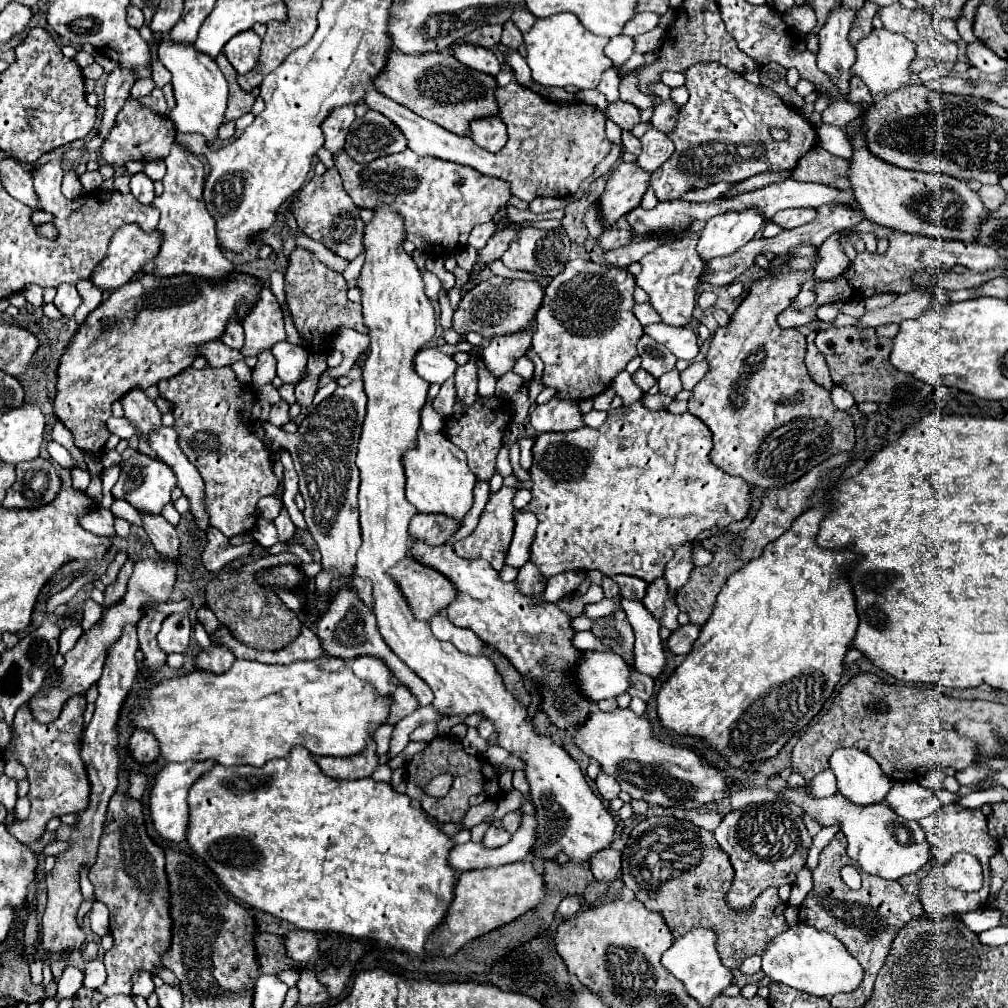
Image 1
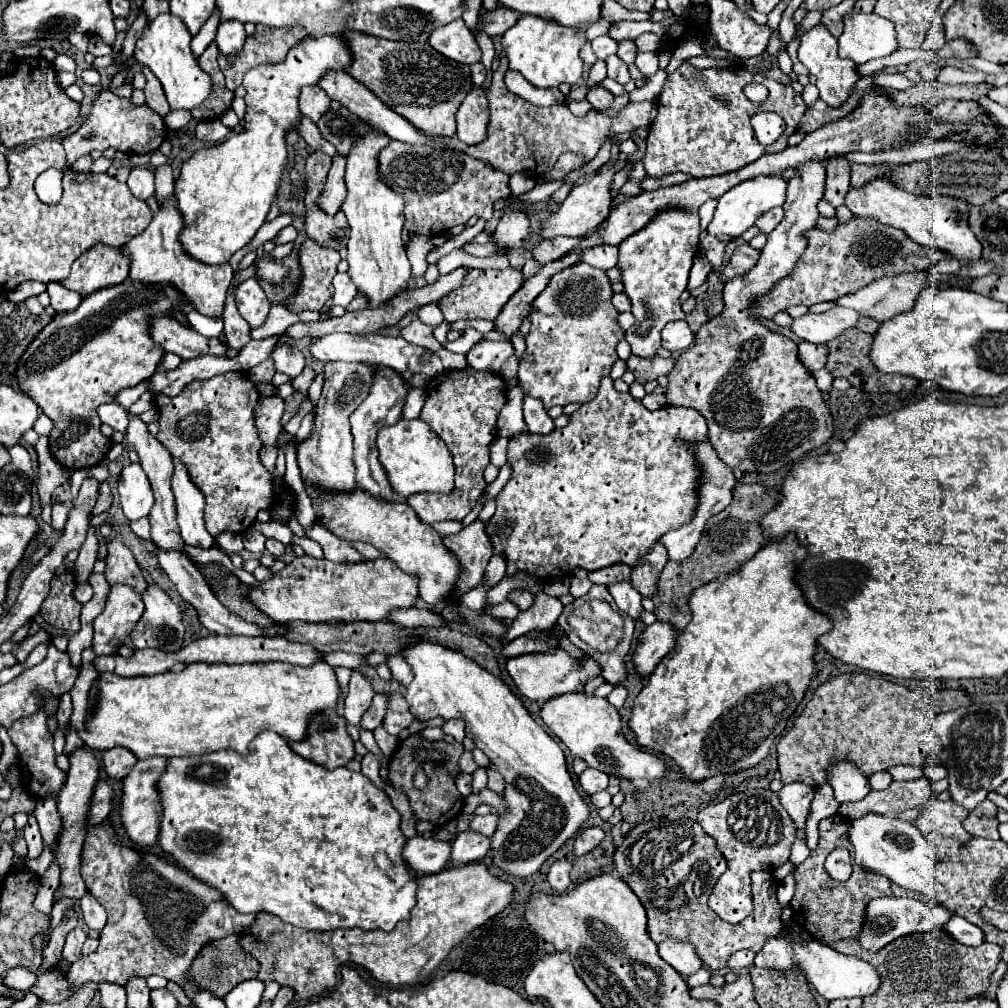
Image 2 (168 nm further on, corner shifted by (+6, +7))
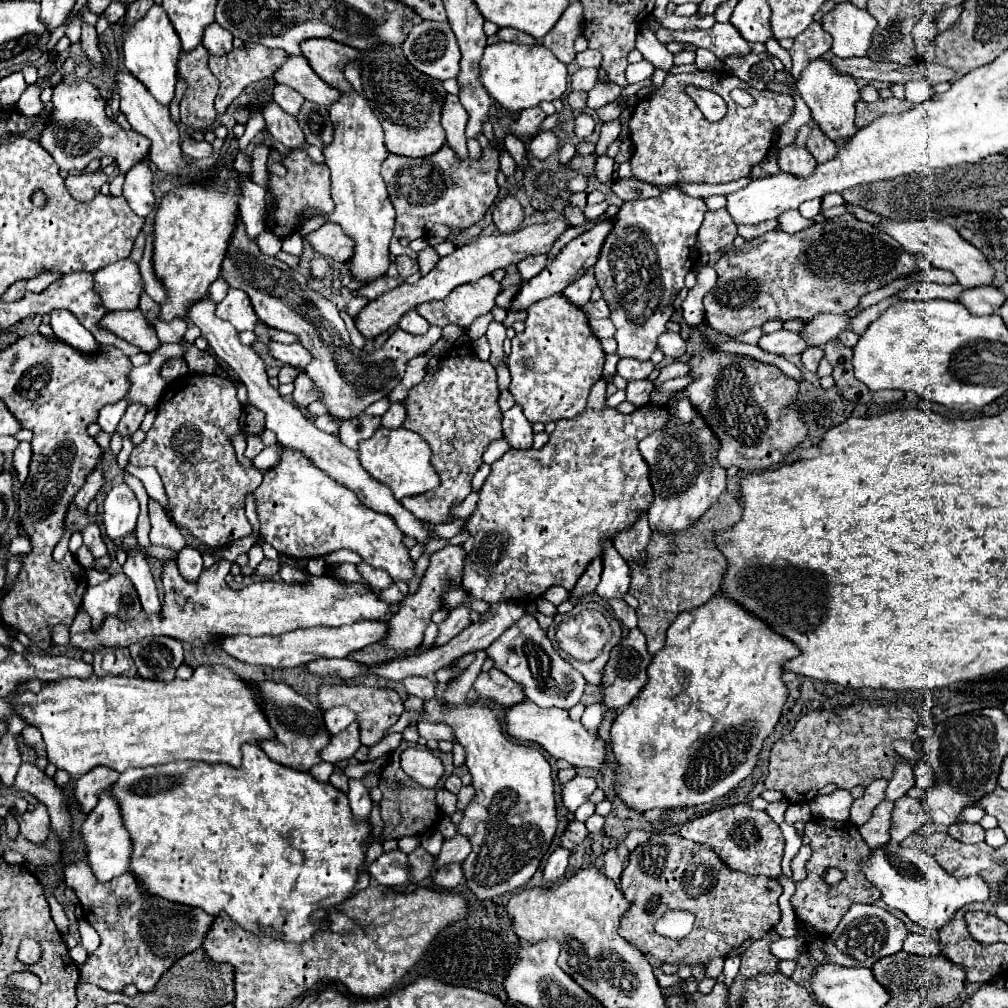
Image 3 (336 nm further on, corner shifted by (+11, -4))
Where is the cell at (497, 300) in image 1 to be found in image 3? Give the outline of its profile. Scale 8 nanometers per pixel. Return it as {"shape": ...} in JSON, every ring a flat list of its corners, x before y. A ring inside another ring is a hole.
{"shape":[[484,276,478,282,454,288,448,298,424,302,416,310,430,324,444,328,446,324,458,324,468,328,478,316,488,314,496,306,496,298,502,292,502,284,492,276]]}

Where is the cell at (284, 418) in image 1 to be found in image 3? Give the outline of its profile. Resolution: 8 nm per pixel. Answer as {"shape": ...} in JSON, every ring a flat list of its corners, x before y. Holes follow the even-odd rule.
{"shape":[[248,434,246,438,246,458,256,458,262,450,264,450,264,444,262,444,262,436,260,434]]}

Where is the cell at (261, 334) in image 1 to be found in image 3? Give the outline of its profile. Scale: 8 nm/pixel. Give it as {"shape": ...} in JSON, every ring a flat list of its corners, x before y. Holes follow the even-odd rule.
{"shape":[[230,288,228,296,216,306,216,316,220,316,222,320,228,320,232,326,238,328,238,332,254,330,258,322,248,296,244,296,244,292,236,288]]}

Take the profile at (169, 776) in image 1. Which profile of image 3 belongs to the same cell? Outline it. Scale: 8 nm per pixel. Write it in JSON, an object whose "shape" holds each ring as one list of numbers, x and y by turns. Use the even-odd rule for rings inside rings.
{"shape":[[106,790,104,796,100,796,98,806,88,814,86,822,82,824,82,838,84,838,86,850,88,850,88,864,100,882,108,882,108,880,118,878,124,872,128,872,132,840,128,836,128,830,124,828,124,822,120,816,120,806,116,806,116,798,112,796,112,790]]}

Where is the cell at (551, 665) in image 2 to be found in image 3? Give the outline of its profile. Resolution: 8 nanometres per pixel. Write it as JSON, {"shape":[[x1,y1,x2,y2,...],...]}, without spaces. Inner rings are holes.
{"shape":[[492,668,490,672,480,672,480,676,474,682,474,690,484,700,494,700,506,708,512,704,524,702,524,688,516,684,510,676,504,676,504,672,498,672,498,668]]}

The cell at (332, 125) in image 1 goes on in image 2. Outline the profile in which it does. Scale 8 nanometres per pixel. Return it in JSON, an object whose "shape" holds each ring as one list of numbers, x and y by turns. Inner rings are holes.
{"shape":[[309,85,301,89,299,95,299,109,303,115,307,115,311,121,319,121,325,109,329,109,329,97,325,97,325,91,317,85]]}

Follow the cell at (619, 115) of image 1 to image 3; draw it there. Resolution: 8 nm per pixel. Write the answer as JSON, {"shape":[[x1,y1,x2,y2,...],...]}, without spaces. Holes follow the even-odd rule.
{"shape":[[570,92,568,94,568,104,578,110,578,112,584,112,586,110,586,100,588,100,588,94,586,92]]}

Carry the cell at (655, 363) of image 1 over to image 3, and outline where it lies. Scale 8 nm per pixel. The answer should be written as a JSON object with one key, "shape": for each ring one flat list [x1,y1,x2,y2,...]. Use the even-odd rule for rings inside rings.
{"shape":[[664,188,662,194,656,198,624,202,624,206,614,216,616,226,606,238,600,258,594,264,594,276,598,280,598,288,604,292,604,300,612,308,610,320,616,326,614,338,618,342,620,358,650,360,650,354,658,348,658,336,666,330,666,324,674,312,672,302,676,294,684,288,684,278,694,268,694,260,698,260,696,236,706,210,708,208,702,198,692,198,680,188]]}

